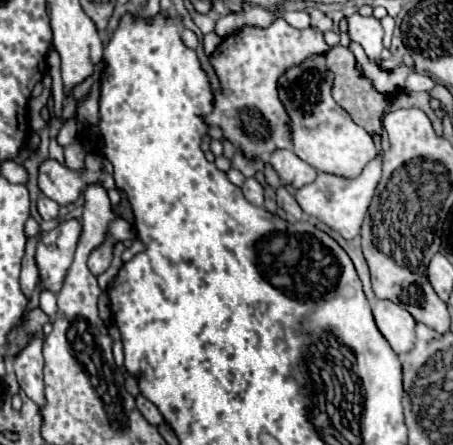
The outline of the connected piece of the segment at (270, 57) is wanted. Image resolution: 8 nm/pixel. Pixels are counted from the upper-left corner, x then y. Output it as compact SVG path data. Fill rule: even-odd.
M277 18L271 26L259 28L259 26L243 26L237 32L223 38L223 42L215 48L215 52L209 56L209 62L219 78L219 90L215 92L213 108L209 114L201 114L207 126L219 126L223 136L237 146L237 150L247 160L261 160L269 154L273 154L279 148L291 150L291 118L287 118L287 110L283 110L283 102L279 102L279 78L291 68L299 66L309 58L325 56L329 52L329 44L325 42L323 34L317 28L293 28L283 18Z

